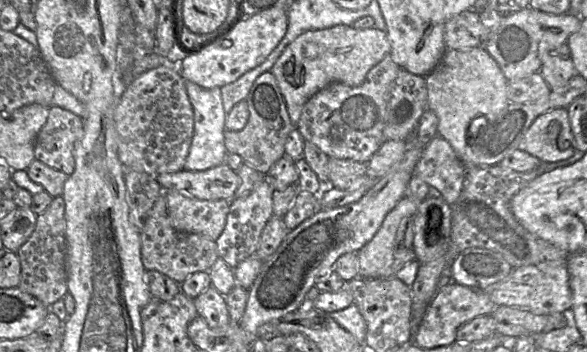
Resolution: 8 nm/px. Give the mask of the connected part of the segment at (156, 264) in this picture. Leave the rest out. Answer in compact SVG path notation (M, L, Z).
M164 193L156 200L140 234L141 260L146 271L156 270L178 284L195 272L209 271L219 257L215 241L201 234L180 232L174 229Z

